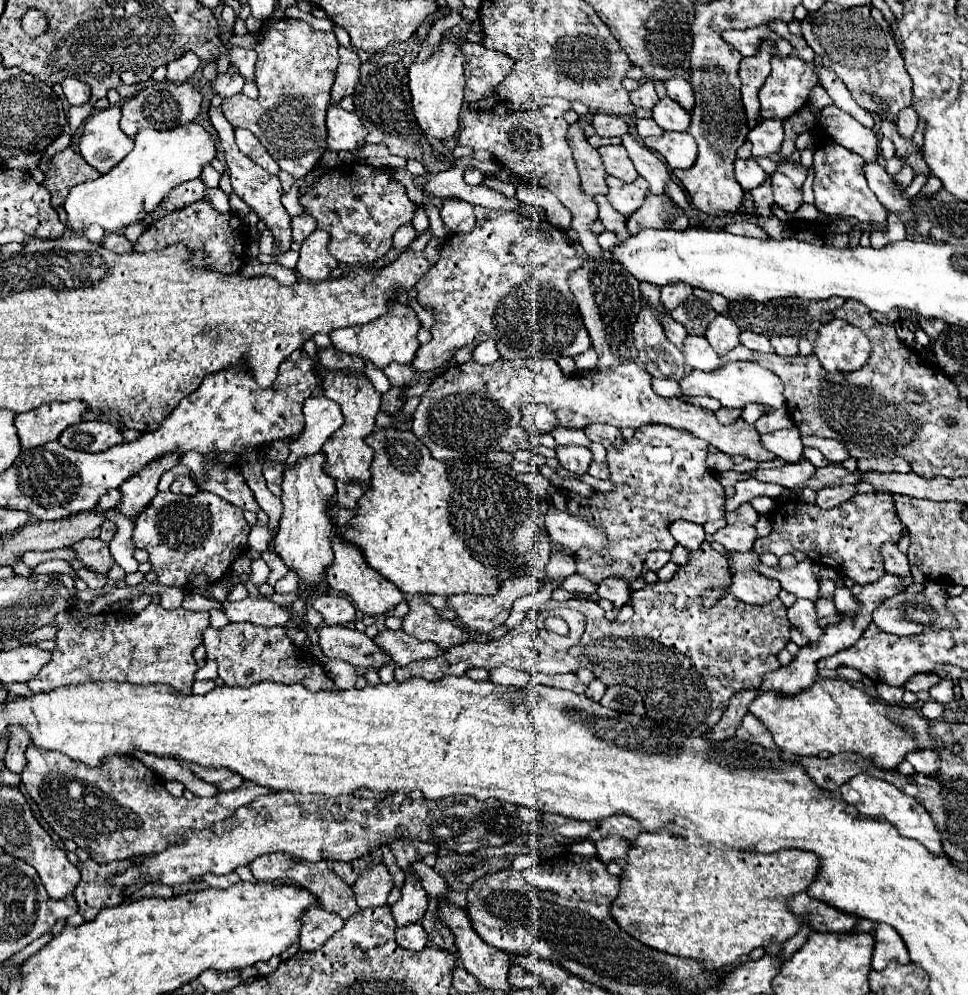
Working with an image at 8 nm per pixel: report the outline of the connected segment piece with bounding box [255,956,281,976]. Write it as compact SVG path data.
M274 956L266 962L260 962L255 965L261 975L273 973L281 963L280 956Z

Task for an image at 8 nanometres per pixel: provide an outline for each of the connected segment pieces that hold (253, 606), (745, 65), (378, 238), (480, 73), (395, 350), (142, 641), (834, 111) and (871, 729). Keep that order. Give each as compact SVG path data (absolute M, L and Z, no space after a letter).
M248 585L248 597L242 601L218 601L222 605L222 611L230 621L252 621L258 625L282 625L286 627L290 615L284 607L278 603L266 599L258 589L252 589L254 585Z
M764 41L758 55L754 57L744 57L740 63L740 79L742 79L742 101L746 109L746 119L748 127L756 127L762 117L760 117L760 101L758 101L758 91L766 83L770 75L770 57L774 55L772 43Z
M350 163L328 171L300 199L304 211L318 221L318 229L330 233L330 253L340 263L370 265L392 247L394 231L412 221L414 203L410 203L404 185L390 181L386 169L364 163Z
M462 43L462 51L466 53L466 87L464 101L480 101L494 93L496 85L510 73L512 59L508 55L498 53L494 49L486 49L482 43Z
M394 303L390 311L376 321L370 321L366 325L356 325L356 327L346 327L346 329L334 329L330 333L330 339L338 351L346 351L348 355L360 357L364 361L372 361L376 369L388 367L392 361L410 365L416 351L418 351L418 339L416 333L420 329L420 319L416 317L412 307L404 307L400 303Z
M150 603L142 613L98 613L74 617L68 609L58 611L52 619L56 631L56 649L50 663L28 681L34 693L52 691L60 685L76 685L84 681L116 679L134 685L166 683L182 693L192 693L194 673L198 671L192 651L202 643L202 631L210 625L208 613L192 613L186 609L166 611L158 603Z
M828 105L822 109L820 117L822 129L830 139L858 153L864 161L876 161L878 157L878 139L872 129L860 125L852 115L844 113L836 105Z
M818 679L812 687L802 691L794 697L780 697L772 691L758 695L750 703L750 713L756 715L774 737L774 743L792 755L818 755L822 751L836 755L836 753L858 753L866 759L872 759L878 769L896 769L898 763L904 761L906 753L920 751L920 749L942 749L942 741L930 735L930 721L920 715L920 711L908 705L886 705L880 699L870 697L866 691L858 687L850 687L844 679Z

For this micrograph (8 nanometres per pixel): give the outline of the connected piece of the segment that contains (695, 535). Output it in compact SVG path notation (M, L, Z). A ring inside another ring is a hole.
M674 521L670 523L670 533L676 539L678 545L686 547L688 551L694 551L700 547L700 543L704 541L704 529L698 523L692 521Z

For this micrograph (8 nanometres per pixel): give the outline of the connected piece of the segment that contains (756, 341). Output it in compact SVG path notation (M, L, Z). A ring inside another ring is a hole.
M742 331L740 343L746 345L748 349L752 349L752 351L758 351L758 353L774 353L774 349L770 345L770 339L762 337L758 333L752 333L752 331Z

